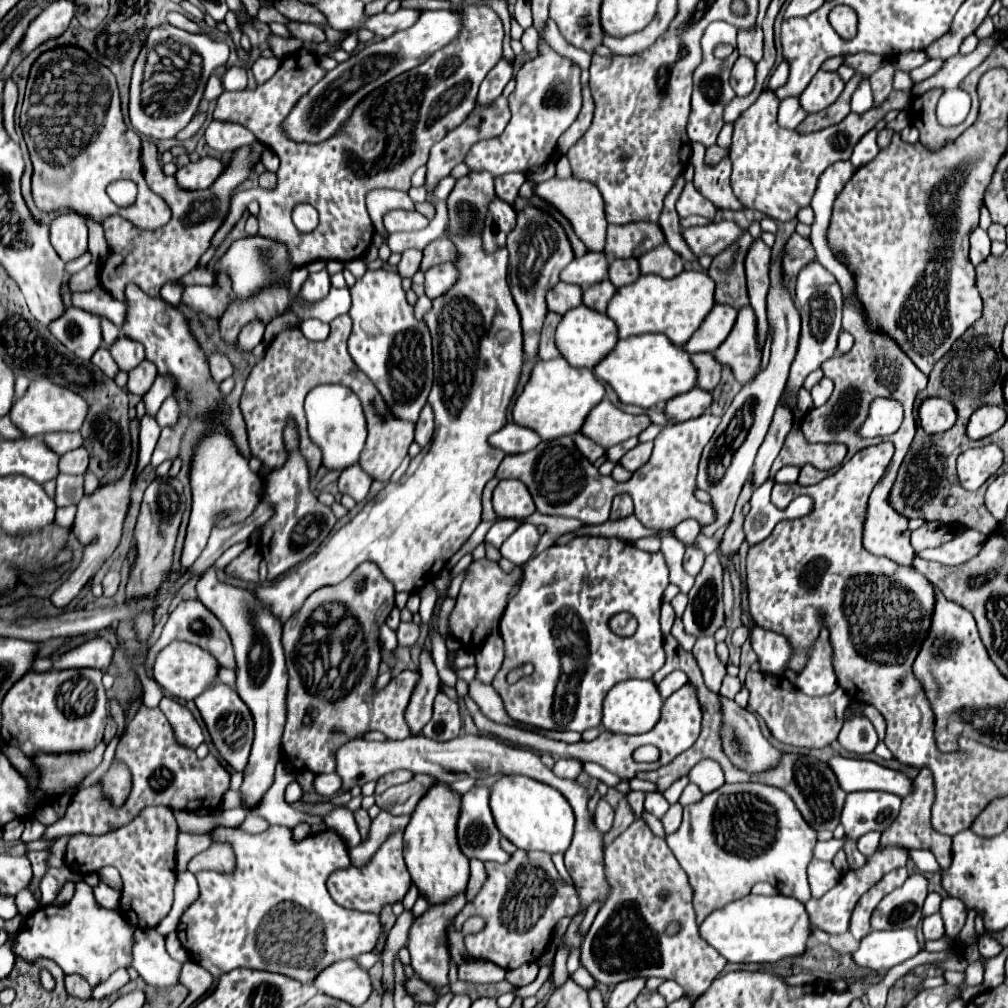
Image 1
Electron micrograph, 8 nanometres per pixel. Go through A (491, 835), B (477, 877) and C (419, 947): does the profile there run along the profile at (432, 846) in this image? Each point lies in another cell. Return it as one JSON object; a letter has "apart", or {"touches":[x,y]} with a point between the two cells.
{"A":{"touches":[456,831]},"B":{"touches":[469,876]},"C":{"touches":[448,901]}}

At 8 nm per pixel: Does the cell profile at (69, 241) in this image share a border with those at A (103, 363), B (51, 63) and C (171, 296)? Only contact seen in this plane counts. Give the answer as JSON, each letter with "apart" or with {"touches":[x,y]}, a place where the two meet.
{"A":"apart","B":{"touches":[73,212]},"C":"apart"}

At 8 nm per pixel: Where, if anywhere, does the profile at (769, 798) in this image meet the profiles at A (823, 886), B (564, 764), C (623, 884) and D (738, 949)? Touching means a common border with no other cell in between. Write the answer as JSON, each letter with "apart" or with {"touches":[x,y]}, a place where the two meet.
{"A":{"touches":[807,879]},"B":"apart","C":{"touches":[687,879]},"D":{"touches":[723,906]}}

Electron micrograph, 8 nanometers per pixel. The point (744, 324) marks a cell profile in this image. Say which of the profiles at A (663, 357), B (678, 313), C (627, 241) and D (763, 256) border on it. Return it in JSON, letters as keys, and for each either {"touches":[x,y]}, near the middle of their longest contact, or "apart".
{"A":"apart","B":"apart","C":"apart","D":{"touches":[755,327]}}

